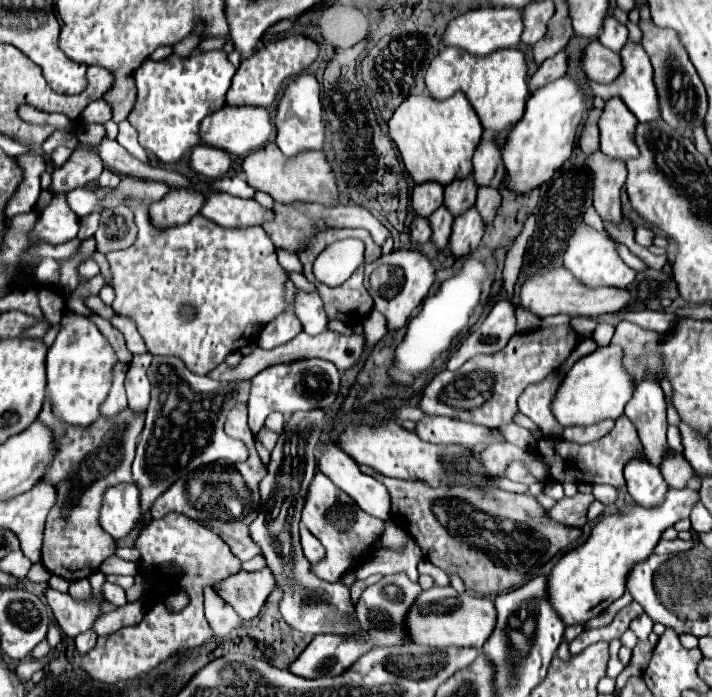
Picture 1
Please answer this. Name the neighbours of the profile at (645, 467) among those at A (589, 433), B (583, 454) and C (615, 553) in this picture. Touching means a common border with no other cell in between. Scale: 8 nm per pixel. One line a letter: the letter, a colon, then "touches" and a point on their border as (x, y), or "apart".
A: apart
B: touches (626, 464)
C: touches (652, 506)

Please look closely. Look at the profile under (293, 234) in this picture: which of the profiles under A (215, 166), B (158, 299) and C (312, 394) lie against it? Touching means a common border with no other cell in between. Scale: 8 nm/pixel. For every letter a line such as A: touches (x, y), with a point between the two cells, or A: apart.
A: apart
B: touches (269, 236)
C: apart

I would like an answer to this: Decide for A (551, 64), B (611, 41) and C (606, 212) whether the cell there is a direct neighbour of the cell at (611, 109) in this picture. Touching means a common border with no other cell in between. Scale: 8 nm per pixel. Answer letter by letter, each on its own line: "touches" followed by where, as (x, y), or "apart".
A: apart
B: apart
C: touches (611, 157)

